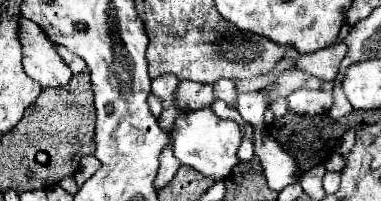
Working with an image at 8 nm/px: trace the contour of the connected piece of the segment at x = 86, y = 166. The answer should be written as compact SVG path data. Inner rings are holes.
M91 155L83 157L83 159L79 161L79 173L75 173L77 185L83 185L99 167L101 167L101 161L97 161L95 157L91 157Z

